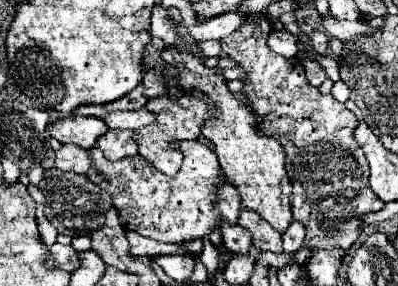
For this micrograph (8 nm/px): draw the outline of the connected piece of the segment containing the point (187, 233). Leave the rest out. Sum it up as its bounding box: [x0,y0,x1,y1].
[85,140,223,242]

